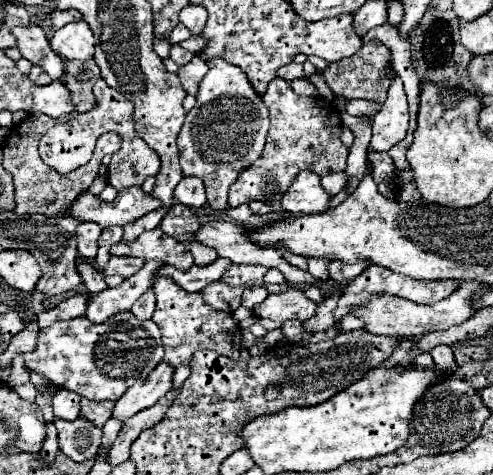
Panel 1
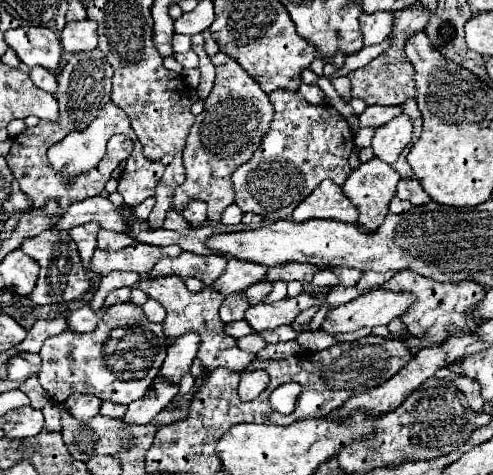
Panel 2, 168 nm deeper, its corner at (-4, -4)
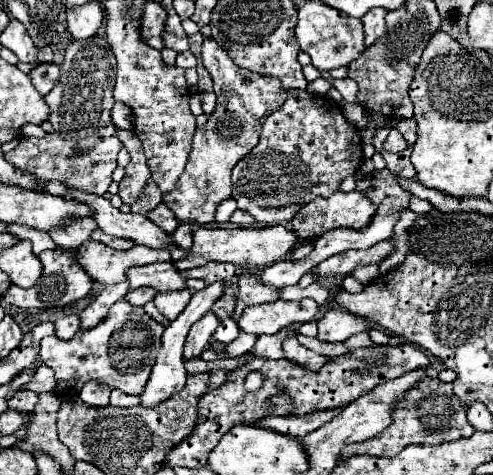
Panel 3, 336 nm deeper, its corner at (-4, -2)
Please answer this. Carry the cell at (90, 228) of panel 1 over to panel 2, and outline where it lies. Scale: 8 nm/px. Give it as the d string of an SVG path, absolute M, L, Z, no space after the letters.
M93 222L69 230L69 236L75 240L75 244L77 244L77 248L79 248L81 262L83 262L85 268L91 264L93 250L97 248L97 232L99 232L99 226L93 224Z

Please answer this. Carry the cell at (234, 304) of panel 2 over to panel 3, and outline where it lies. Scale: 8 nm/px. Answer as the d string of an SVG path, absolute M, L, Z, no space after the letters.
M253 268L251 274L241 274L239 276L239 282L237 282L237 306L235 306L235 312L231 314L233 320L239 320L241 312L247 306L255 306L255 304L265 304L265 302L277 300L277 288L265 286L265 284L257 282L257 278L255 278L255 272L263 268Z

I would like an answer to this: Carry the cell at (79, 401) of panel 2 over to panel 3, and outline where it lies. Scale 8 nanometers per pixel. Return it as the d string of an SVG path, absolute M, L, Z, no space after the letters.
M87 382L81 392L79 398L87 404L87 406L95 406L95 408L103 408L109 404L109 388L107 386L97 386L95 382Z

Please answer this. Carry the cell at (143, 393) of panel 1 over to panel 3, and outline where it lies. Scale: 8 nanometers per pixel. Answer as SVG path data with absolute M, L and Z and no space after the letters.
M213 312L205 314L197 324L193 324L191 330L189 330L189 334L187 334L183 358L185 358L185 360L191 360L191 358L199 356L199 354L207 348L209 338L211 338L211 334L215 332L217 326L219 326L219 320L215 318Z

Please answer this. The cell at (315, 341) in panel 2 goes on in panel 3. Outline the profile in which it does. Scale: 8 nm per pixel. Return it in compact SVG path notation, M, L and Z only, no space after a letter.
M361 332L361 334L355 334L351 336L351 338L347 338L343 344L345 344L349 350L355 350L355 348L359 348L359 346L371 346L373 342L369 340L369 334L367 334L367 332Z

